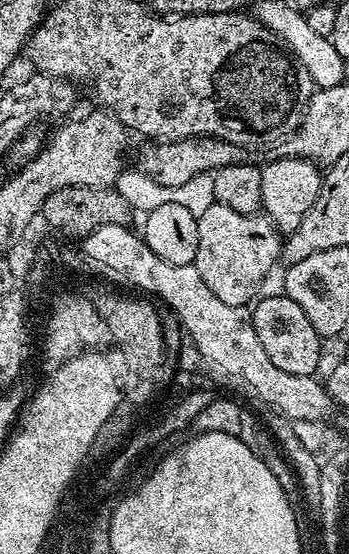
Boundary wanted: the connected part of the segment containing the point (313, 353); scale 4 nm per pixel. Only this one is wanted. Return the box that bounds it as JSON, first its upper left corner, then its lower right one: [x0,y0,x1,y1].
[252,294,323,376]

